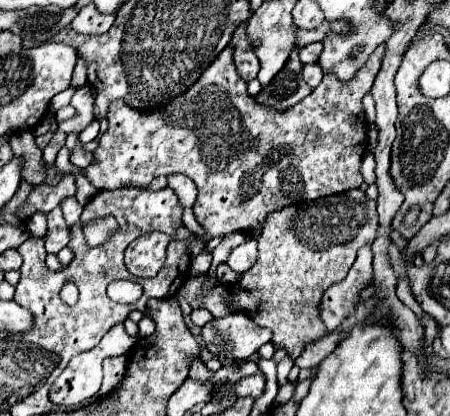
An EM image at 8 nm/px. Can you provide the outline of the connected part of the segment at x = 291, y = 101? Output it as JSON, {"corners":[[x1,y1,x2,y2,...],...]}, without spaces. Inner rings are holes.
{"corners":[[294,46,294,50,290,52,288,62,284,64,284,68,274,76,274,82,270,82,270,86,264,86,254,100,258,104,264,106,272,106,276,110,286,110,290,106,294,106,296,102,300,102,302,98,306,98,310,94,310,86,304,82,304,78,300,76,302,72,302,62,298,58,298,48]]}

